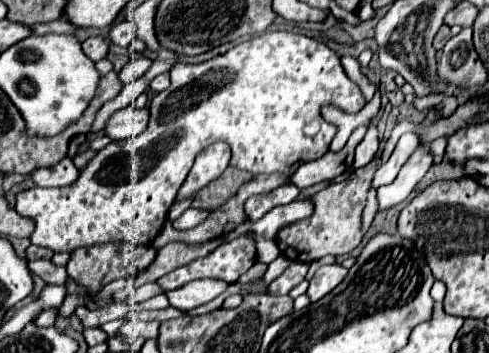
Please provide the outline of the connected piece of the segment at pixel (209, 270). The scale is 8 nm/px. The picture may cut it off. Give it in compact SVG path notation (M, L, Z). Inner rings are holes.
M240 236L228 244L218 246L206 258L198 258L186 266L172 270L170 274L162 276L158 284L168 292L182 288L192 280L214 278L234 284L252 264L256 262L256 248L248 236Z

